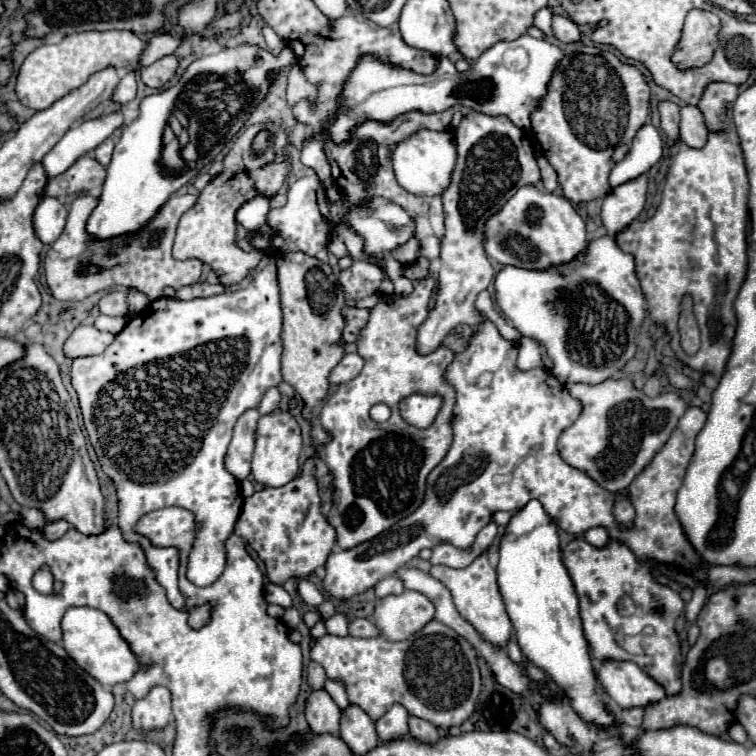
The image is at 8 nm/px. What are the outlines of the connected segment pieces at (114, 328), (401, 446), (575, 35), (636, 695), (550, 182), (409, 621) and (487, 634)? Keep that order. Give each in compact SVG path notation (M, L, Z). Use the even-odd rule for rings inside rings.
M104 314L100 318L96 318L96 322L94 322L94 326L98 330L106 330L106 332L112 332L112 334L118 334L126 324L128 324L126 316L124 318L112 318L112 316L104 316Z
M424 278L416 282L416 288L410 296L386 296L374 310L370 310L370 320L358 338L358 354L366 360L362 372L350 382L340 384L318 412L320 424L332 434L332 440L326 446L316 448L316 454L322 458L322 462L330 468L334 476L334 506L328 514L328 522L336 528L338 546L344 550L354 548L366 540L372 540L380 532L392 528L396 522L400 522L402 518L418 510L418 506L424 502L428 474L444 460L452 444L451 418L456 393L448 384L444 374L446 374L446 368L454 360L454 352L446 346L440 346L428 354L420 354L416 350L418 328L428 318L428 312L430 312L428 304L434 294L434 288L436 288L436 282L432 278ZM433 392L437 392L445 401L428 430L420 430L416 426L410 426L406 420L402 420L398 412L398 402L402 398L413 393L430 395ZM378 402L386 404L392 412L392 416L382 424L374 422L368 414L370 408Z
M556 16L552 18L552 30L554 30L554 36L564 42L564 44L572 44L572 42L580 42L580 30L578 26L570 20L570 18L564 18L564 16Z
M602 660L596 668L596 678L620 708L646 706L648 702L656 702L656 698L666 696L664 688L644 674L644 670L634 662Z
M544 156L538 158L538 166L540 166L540 172L542 172L542 186L544 186L548 192L554 192L556 186L558 186L556 170L548 164L548 160L546 160Z
M416 590L382 598L374 610L374 622L388 640L406 640L434 618L434 604Z
M482 552L470 566L466 568L450 568L450 566L432 566L430 574L440 580L454 596L456 610L494 646L504 648L508 638L512 636L514 628L506 614L500 590L496 586L496 570L488 562L488 554Z

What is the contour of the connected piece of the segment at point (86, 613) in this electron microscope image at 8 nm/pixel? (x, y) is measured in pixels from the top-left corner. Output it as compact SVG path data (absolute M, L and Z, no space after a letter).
M70 608L62 618L62 644L68 656L92 678L96 678L104 686L114 686L118 682L126 682L138 670L136 656L128 650L128 644L120 638L116 626L112 626L110 618L96 608Z

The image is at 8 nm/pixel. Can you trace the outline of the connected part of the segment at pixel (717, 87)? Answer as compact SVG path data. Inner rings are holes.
M714 82L704 92L704 98L700 100L698 108L704 114L706 128L710 132L724 132L730 128L730 106L738 96L738 88L732 84Z

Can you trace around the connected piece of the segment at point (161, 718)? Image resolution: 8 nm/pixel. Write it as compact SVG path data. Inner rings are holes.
M156 686L148 692L148 696L136 700L132 708L132 724L138 730L152 730L166 726L172 720L170 706L170 690L164 686Z

